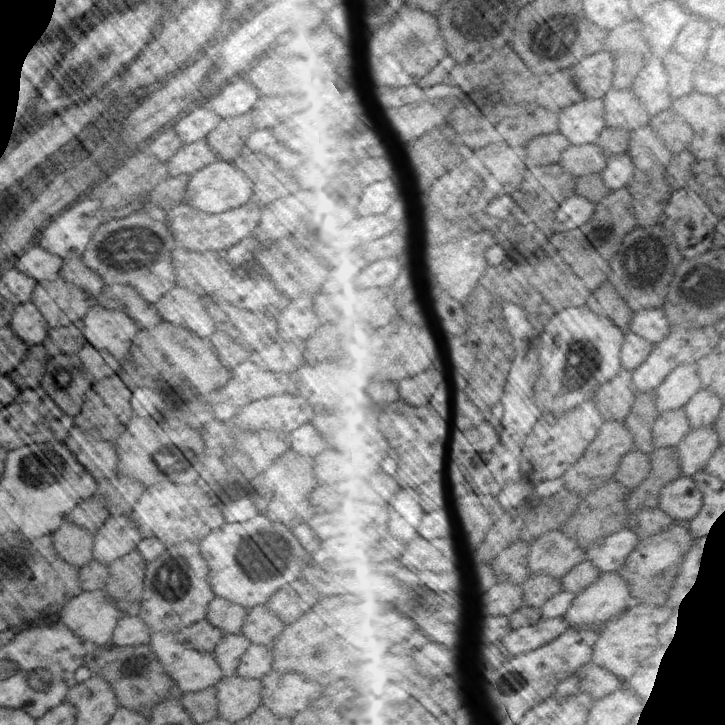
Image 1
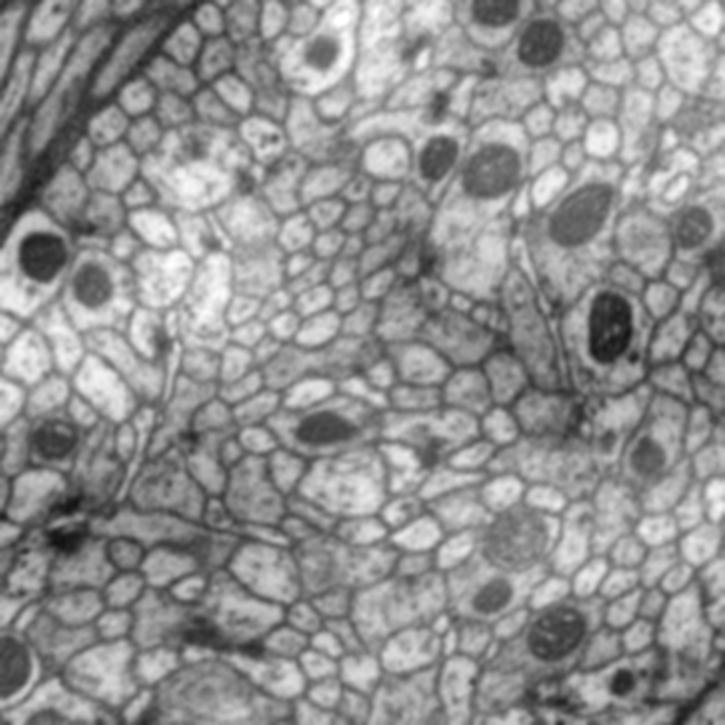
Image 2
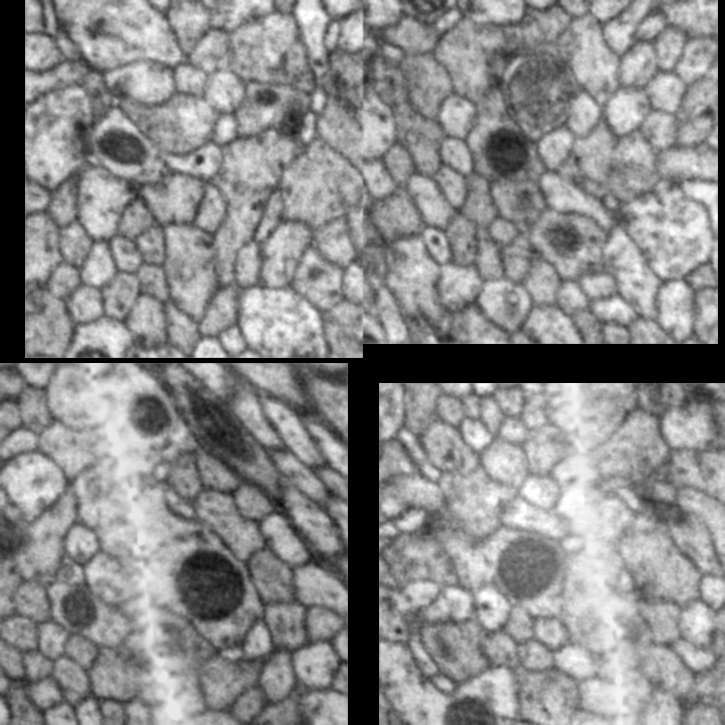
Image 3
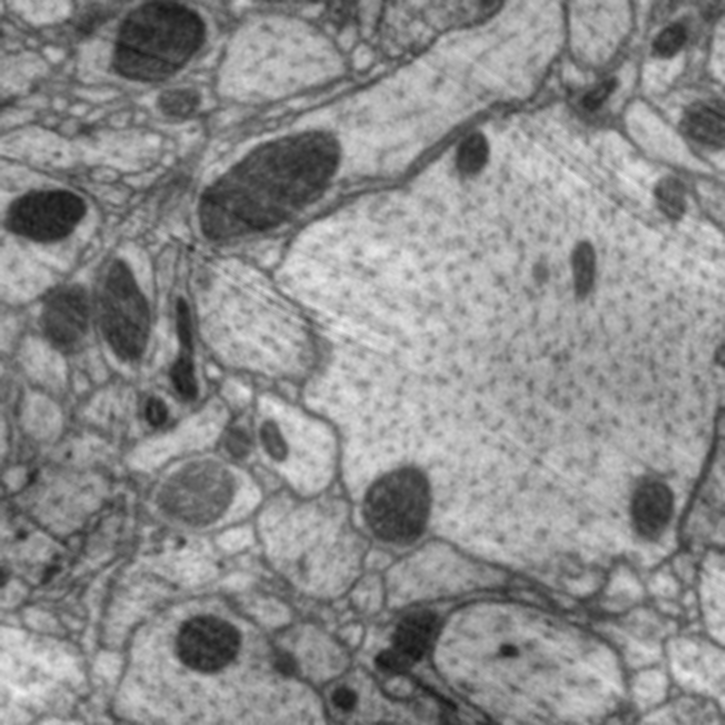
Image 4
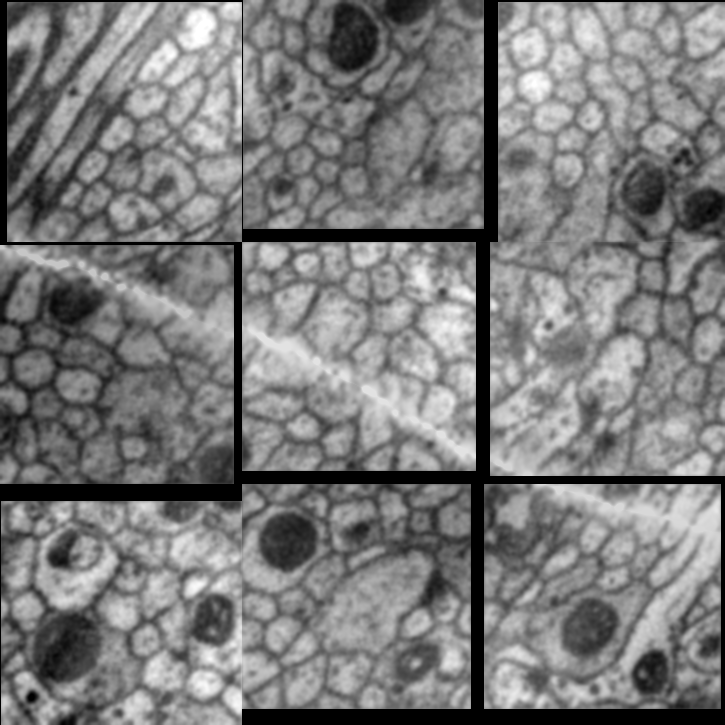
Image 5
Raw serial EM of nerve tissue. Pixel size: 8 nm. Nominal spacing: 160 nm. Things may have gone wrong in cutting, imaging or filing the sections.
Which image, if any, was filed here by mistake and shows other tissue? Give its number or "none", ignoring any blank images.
4

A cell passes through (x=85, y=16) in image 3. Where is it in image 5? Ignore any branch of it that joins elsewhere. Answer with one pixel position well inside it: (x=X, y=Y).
(x=164, y=672)

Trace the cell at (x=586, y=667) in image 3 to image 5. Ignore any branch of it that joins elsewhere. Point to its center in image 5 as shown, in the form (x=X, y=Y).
(x=534, y=87)

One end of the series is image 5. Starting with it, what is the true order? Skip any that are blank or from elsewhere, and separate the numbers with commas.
5, 1, 2, 3

